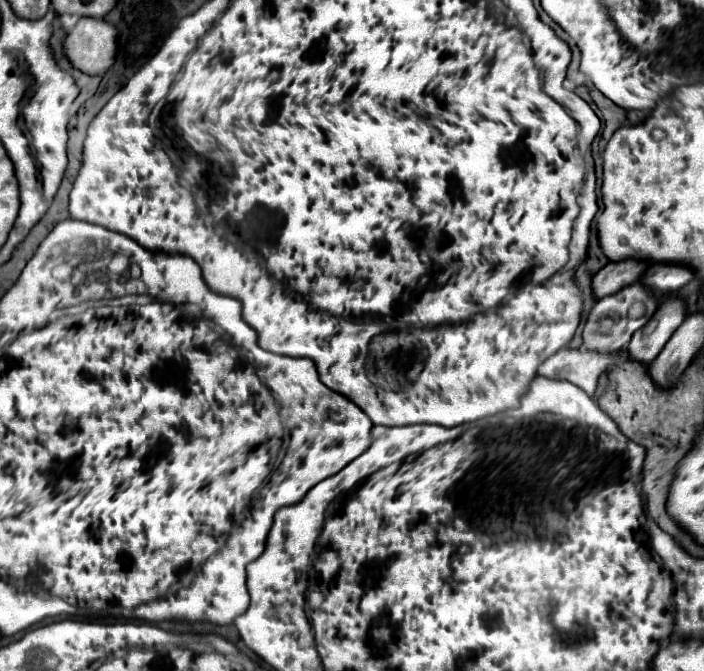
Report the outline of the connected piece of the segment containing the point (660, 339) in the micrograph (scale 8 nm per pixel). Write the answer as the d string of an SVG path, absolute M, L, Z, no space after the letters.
M674 297L662 303L658 311L652 315L652 319L632 335L632 341L628 343L630 357L640 363L654 361L656 355L666 345L666 341L672 337L672 333L680 327L684 317L686 317L684 299Z

